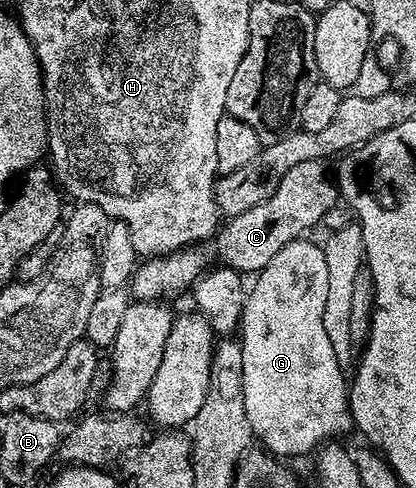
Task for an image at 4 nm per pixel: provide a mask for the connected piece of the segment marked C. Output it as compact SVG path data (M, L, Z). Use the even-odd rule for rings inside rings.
M304 160L304 164L288 168L276 192L272 192L272 196L268 196L264 204L256 204L256 208L248 208L248 212L229 219L215 233L209 245L202 244L197 248L172 250L169 254L147 257L135 269L134 276L128 283L128 290L134 293L135 299L143 302L170 300L166 298L174 298L185 290L187 293L211 265L210 250L214 253L215 263L230 266L236 271L257 272L264 269L268 260L272 260L272 256L276 256L276 252L280 252L284 244L309 235L309 230L321 223L325 213L339 205L338 187L335 179L326 175L326 166L327 163L322 160Z

